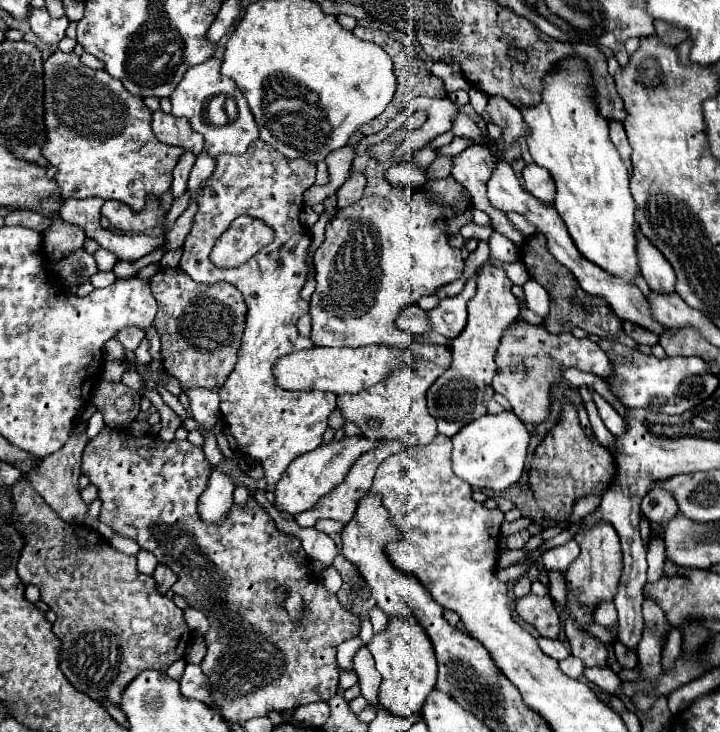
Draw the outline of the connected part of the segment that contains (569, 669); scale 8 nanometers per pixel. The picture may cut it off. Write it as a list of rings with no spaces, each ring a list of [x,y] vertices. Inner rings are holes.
[[[568,656],[568,658],[564,658],[560,662],[560,670],[570,678],[578,678],[580,680],[584,676],[584,662],[580,658],[576,658],[576,656]]]

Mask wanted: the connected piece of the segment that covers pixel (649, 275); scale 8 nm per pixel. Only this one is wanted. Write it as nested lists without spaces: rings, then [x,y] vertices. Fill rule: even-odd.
[[[638,232],[638,262],[640,272],[652,292],[656,294],[674,294],[676,292],[676,274],[668,260]]]

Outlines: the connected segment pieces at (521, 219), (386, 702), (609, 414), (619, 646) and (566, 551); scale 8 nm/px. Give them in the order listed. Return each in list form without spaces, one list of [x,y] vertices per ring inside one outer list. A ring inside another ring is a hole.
[[[507,212],[506,215],[514,227],[522,233],[525,239],[530,238],[530,236],[533,236],[537,232],[535,226],[532,225],[523,215],[516,212]]]
[[[390,618],[388,628],[380,634],[374,634],[368,650],[372,652],[376,670],[382,676],[378,688],[380,704],[394,716],[408,716],[420,712],[426,696],[436,684],[436,656],[424,630],[420,630],[420,626],[412,622],[412,618]]]
[[[594,392],[594,402],[596,402],[596,406],[598,406],[598,414],[600,414],[602,422],[606,424],[606,428],[608,428],[614,436],[622,436],[622,434],[628,430],[626,420],[624,420],[600,394],[596,394],[596,392]]]
[[[614,642],[614,652],[616,652],[616,660],[624,666],[624,668],[634,668],[638,664],[638,656],[636,650],[626,648],[622,642]]]
[[[570,540],[570,542],[566,542],[566,544],[558,546],[558,548],[546,550],[542,554],[542,564],[544,564],[544,568],[548,572],[564,574],[568,570],[568,566],[578,558],[578,554],[580,554],[580,546],[574,540]]]

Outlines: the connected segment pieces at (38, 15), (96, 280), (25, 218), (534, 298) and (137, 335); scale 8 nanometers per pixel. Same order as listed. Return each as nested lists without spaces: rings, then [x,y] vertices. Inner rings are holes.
[[[32,8],[32,16],[28,18],[28,22],[30,22],[32,32],[42,42],[46,42],[50,46],[56,46],[64,38],[64,32],[68,28],[68,18],[66,16],[52,18],[46,8],[42,8],[42,10],[34,10]]]
[[[98,272],[96,276],[90,278],[90,282],[92,282],[94,288],[106,288],[106,286],[110,286],[114,280],[116,280],[114,272]]]
[[[10,212],[10,214],[4,218],[4,222],[6,222],[8,226],[12,226],[12,224],[20,224],[20,226],[36,228],[36,230],[42,232],[44,228],[48,228],[50,218],[46,218],[46,216],[38,214],[38,212]]]
[[[532,278],[524,284],[524,292],[526,292],[526,304],[528,304],[528,308],[534,310],[536,314],[540,314],[542,318],[546,318],[548,304],[550,304],[548,292],[540,284],[536,284]]]
[[[132,328],[120,330],[120,334],[116,334],[116,340],[124,346],[124,350],[130,350],[130,352],[134,352],[138,348],[142,338],[144,338],[144,332],[142,330],[132,330]]]

